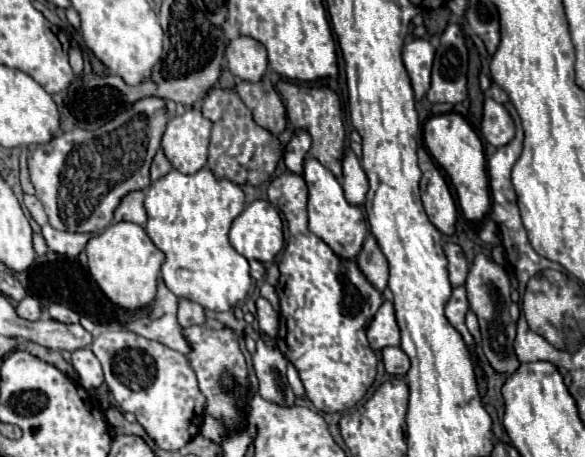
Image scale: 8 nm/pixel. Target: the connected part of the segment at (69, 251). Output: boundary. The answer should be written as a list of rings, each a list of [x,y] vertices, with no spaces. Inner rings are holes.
[[[44,224],[42,226],[42,236],[48,244],[50,250],[62,254],[62,256],[68,256],[68,258],[76,258],[88,244],[88,240],[94,236],[94,234],[72,234],[72,232],[60,232],[60,230],[54,230],[50,224]]]

